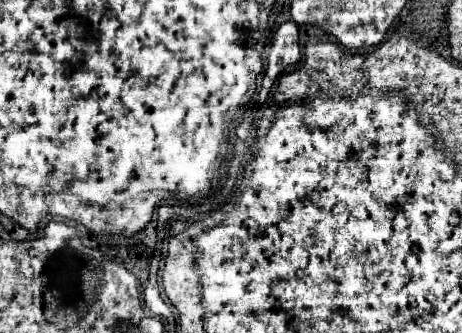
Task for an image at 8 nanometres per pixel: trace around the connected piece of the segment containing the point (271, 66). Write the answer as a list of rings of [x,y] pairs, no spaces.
[[[290,20],[280,24],[272,44],[266,46],[264,54],[264,76],[262,87],[257,96],[257,102],[263,105],[267,102],[269,93],[276,78],[290,66],[300,62],[300,46],[298,46],[298,26]]]

